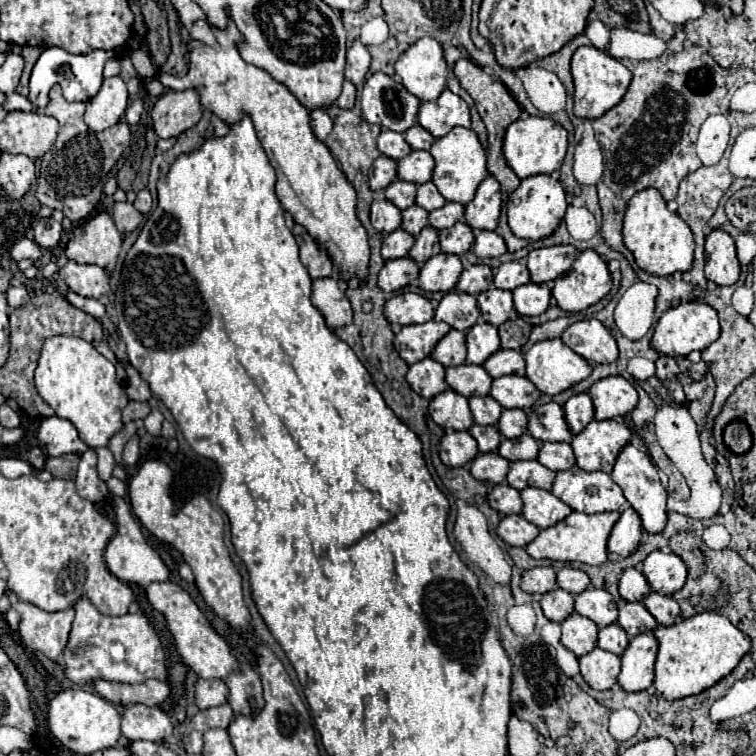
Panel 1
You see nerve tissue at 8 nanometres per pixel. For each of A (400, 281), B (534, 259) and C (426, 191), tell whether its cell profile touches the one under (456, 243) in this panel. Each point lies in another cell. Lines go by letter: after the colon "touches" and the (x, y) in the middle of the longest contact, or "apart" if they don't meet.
A: apart
B: apart
C: apart

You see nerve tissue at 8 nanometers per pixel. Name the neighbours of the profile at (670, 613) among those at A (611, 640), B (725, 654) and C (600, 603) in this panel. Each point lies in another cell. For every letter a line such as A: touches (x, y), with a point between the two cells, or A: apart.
A: apart
B: touches (670, 624)
C: apart

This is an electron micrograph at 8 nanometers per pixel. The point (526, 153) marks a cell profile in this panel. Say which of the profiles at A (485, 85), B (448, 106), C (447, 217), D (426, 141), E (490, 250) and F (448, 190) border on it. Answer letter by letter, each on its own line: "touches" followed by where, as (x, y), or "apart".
A: touches (503, 153)
B: apart
C: apart
D: apart
E: apart
F: apart

